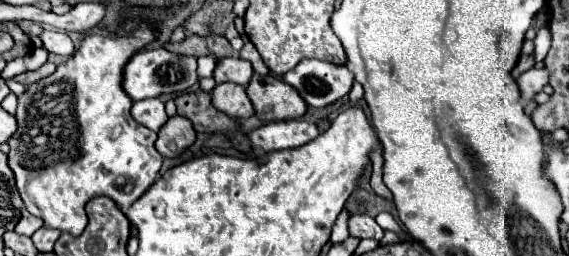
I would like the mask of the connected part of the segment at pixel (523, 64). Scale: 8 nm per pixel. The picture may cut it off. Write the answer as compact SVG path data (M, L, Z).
M524 41L524 45L522 45L522 53L520 53L520 59L518 59L516 67L512 69L512 77L514 77L514 79L518 79L524 71L528 71L528 69L532 69L532 67L534 67L532 51L534 51L532 41Z

